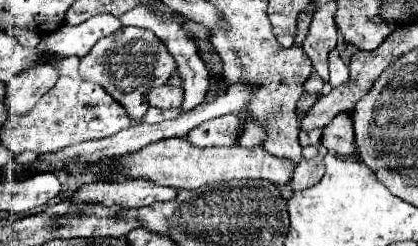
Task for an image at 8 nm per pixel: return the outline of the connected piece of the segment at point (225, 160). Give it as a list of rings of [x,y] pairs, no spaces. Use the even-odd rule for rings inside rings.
[[[168,138],[154,144],[144,146],[138,152],[126,154],[126,156],[114,156],[106,158],[102,162],[90,164],[98,180],[102,182],[118,182],[118,180],[136,180],[144,178],[148,182],[154,182],[158,186],[172,186],[172,188],[186,188],[194,190],[202,184],[210,182],[226,182],[226,180],[238,180],[238,178],[266,178],[274,182],[276,186],[288,184],[292,176],[292,162],[280,162],[280,158],[272,158],[264,148],[240,148],[240,146],[212,146],[212,148],[196,148],[190,146],[184,138]]]

